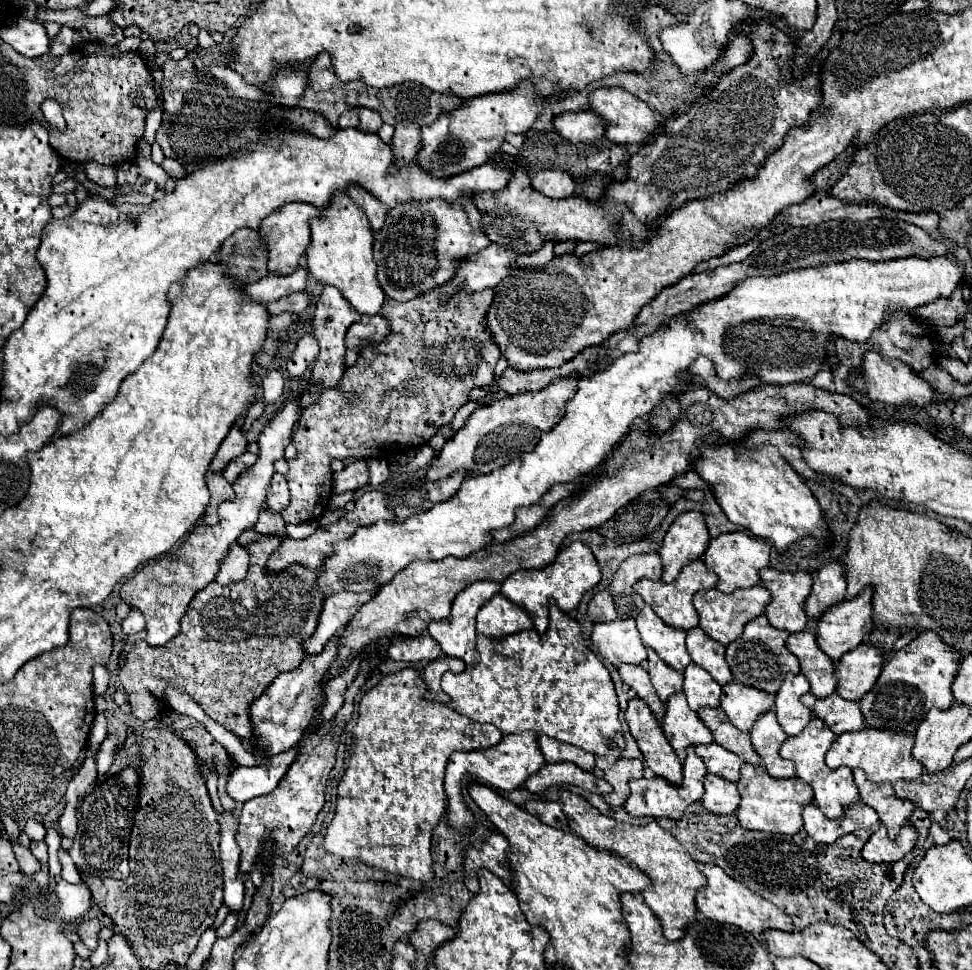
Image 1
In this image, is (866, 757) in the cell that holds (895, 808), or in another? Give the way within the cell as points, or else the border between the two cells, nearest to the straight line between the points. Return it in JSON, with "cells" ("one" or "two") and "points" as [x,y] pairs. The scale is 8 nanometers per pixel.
{"cells":"two","points":[[853,771],[863,771],[866,774],[866,777],[870,780],[870,783],[889,783],[893,785]]}

